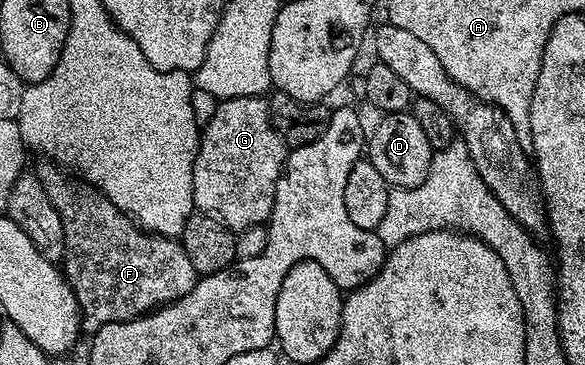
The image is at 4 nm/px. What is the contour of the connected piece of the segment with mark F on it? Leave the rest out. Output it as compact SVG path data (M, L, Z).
M54 169L45 178L45 186L48 197L53 201L53 205L57 209L57 213L63 222L63 232L65 233L65 249L63 250L63 258L61 260L61 270L67 276L67 284L75 290L77 297L77 305L81 316L81 327L84 332L94 333L99 331L105 325L110 323L120 323L126 319L136 319L139 315L145 315L148 311L155 310L156 307L164 307L166 303L177 301L181 297L185 297L185 293L189 293L189 289L193 289L197 272L193 269L193 261L189 261L189 257L185 253L182 242L178 238L168 237L166 235L153 235L143 230L131 216L124 213L121 209L117 209L117 205L113 201L109 201L101 194L96 193L91 189L83 189L80 195L74 195L67 188L67 183L63 180L64 172L59 169Z

